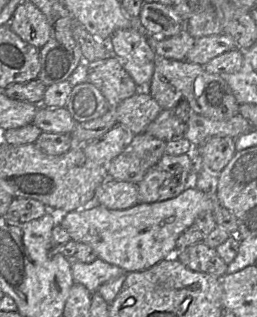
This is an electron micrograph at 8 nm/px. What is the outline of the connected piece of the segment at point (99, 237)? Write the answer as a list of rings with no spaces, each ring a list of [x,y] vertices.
[[[187,187],[178,196],[165,201],[154,203],[138,203],[128,209],[108,209],[97,203],[87,207],[60,213],[58,224],[70,235],[71,240],[77,243],[88,244],[96,253],[98,259],[122,268],[126,273],[147,269],[160,261],[170,258],[176,252],[178,237],[189,227],[202,212],[214,212],[217,206],[221,206],[216,195],[208,195],[196,187]]]

